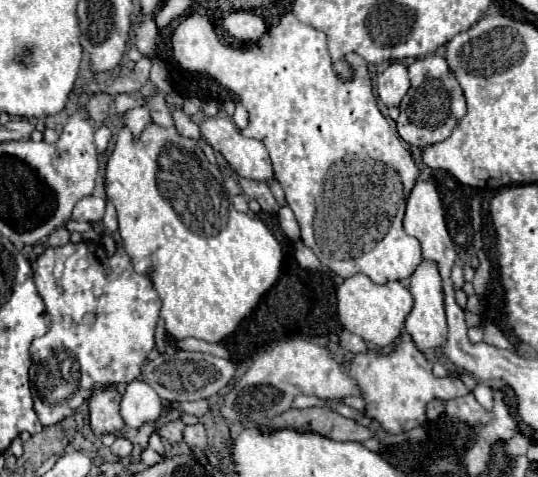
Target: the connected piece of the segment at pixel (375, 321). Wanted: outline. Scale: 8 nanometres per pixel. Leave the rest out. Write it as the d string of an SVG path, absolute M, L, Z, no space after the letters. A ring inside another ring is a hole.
M353 274L337 286L337 314L343 328L371 342L375 348L385 348L403 332L405 318L413 308L413 296L401 282L375 284L365 274Z

